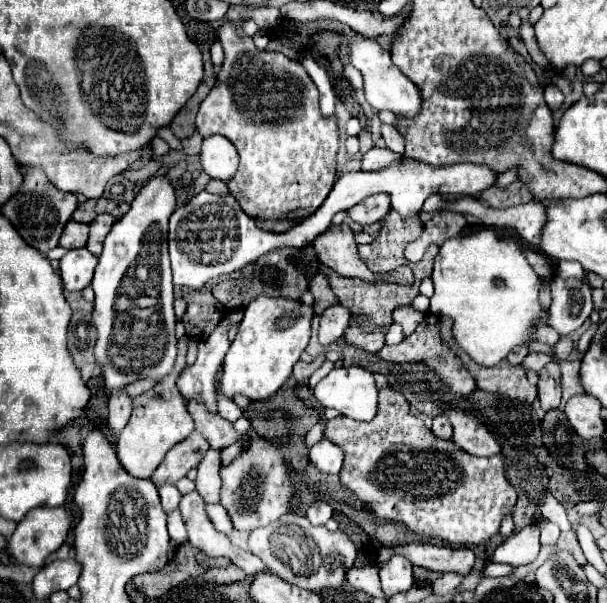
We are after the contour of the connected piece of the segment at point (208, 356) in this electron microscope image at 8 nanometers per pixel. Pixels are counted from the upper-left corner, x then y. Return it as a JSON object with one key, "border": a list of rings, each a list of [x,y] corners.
{"border":[[[228,311],[220,323],[214,327],[212,335],[198,343],[198,359],[194,365],[186,367],[178,377],[178,389],[184,397],[202,399],[210,411],[216,411],[214,375],[230,347],[228,331],[240,325],[244,311]]]}

